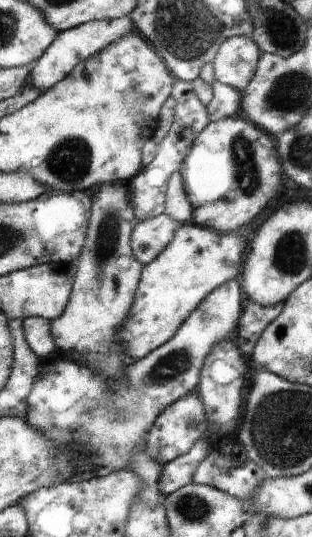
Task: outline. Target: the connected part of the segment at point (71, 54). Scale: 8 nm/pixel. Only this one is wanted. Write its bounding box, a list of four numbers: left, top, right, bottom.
[31,16,134,91]

